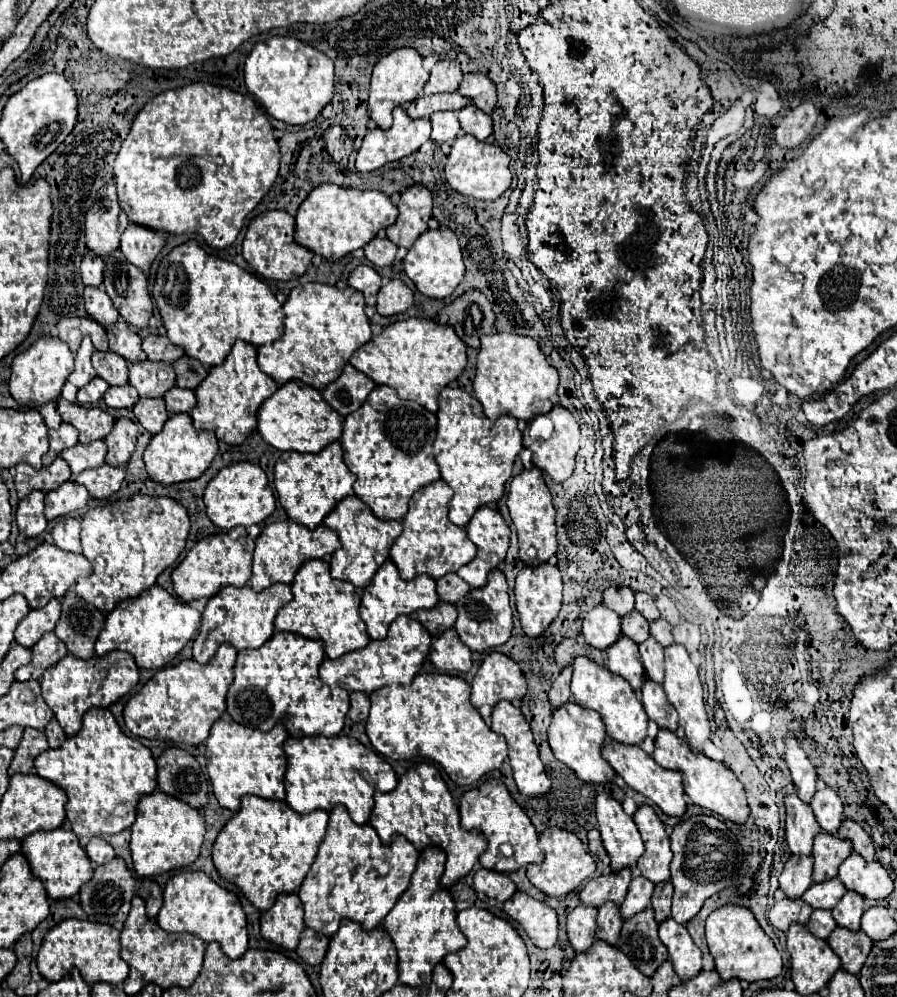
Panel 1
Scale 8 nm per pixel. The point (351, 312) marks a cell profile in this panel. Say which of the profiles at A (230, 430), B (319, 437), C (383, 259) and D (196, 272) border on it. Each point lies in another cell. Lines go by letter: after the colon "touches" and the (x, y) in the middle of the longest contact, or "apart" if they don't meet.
A: touches (262, 370)
B: touches (302, 381)
C: apart
D: touches (282, 332)

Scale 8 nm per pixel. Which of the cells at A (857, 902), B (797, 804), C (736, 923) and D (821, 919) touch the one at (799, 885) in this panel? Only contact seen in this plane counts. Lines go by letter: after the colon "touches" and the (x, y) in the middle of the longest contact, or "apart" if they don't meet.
A: apart
B: touches (802, 854)
C: apart
D: apart

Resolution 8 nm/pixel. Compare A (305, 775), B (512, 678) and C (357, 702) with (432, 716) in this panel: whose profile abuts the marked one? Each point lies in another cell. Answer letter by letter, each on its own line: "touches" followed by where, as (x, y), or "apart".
A: touches (379, 754)
B: touches (469, 697)
C: touches (369, 712)

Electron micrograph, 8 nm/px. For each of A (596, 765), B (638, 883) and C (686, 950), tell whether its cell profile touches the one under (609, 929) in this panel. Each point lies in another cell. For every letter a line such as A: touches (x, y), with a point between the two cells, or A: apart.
A: apart
B: touches (620, 912)
C: apart

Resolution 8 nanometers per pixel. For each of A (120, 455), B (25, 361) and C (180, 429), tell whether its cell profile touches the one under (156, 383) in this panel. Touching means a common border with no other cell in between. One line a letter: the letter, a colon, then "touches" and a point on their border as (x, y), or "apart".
A: apart
B: apart
C: apart

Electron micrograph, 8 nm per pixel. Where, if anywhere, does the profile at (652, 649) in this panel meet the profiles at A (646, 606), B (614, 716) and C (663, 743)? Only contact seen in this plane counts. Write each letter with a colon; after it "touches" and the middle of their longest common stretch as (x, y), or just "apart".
A: apart
B: apart
C: apart

